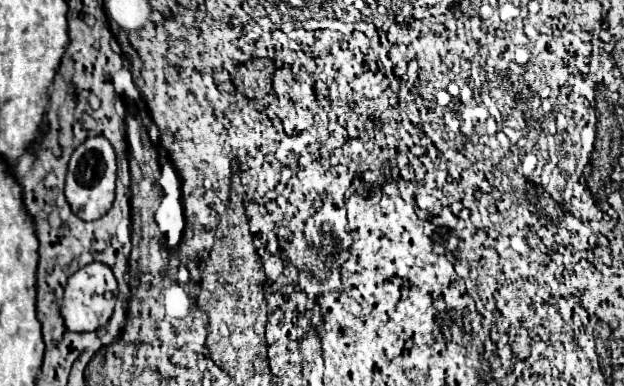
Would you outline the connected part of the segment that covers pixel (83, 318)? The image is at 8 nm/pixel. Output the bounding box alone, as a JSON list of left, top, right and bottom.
[62,263,118,333]

